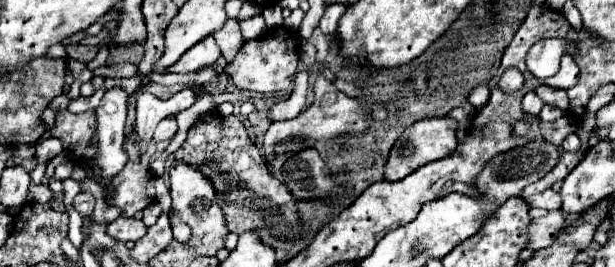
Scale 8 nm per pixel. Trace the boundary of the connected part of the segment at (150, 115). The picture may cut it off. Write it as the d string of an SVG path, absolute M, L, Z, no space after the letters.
M182 89L180 93L176 93L168 101L162 101L158 97L154 97L152 93L138 93L138 97L136 97L136 123L134 123L132 131L140 137L140 141L150 145L156 125L162 119L192 107L196 97L198 95L194 89Z

